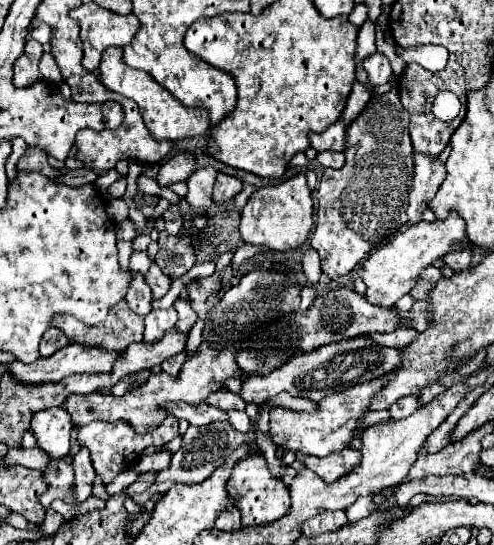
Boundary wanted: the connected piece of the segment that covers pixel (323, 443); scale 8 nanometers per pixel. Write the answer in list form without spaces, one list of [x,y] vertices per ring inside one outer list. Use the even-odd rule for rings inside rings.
[[[371,382],[355,384],[345,392],[325,396],[319,402],[321,410],[317,414],[275,408],[271,412],[269,432],[273,436],[275,446],[283,446],[293,452],[299,450],[303,454],[313,454],[313,456],[329,456],[349,446],[349,442],[355,438],[357,422],[369,412],[369,406],[371,406]]]

